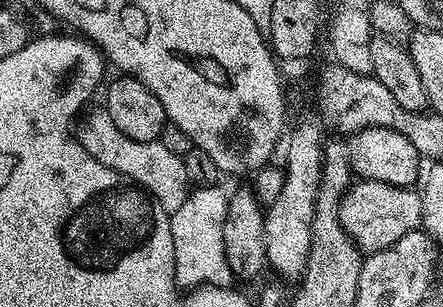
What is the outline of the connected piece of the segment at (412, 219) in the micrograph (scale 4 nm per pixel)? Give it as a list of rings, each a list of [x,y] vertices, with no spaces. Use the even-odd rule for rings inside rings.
[[[357,179],[340,200],[340,221],[350,238],[365,253],[371,254],[398,242],[402,234],[421,227],[424,215],[420,192],[415,187],[390,186],[386,182]]]

